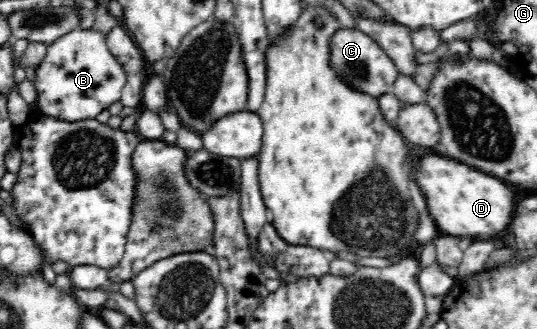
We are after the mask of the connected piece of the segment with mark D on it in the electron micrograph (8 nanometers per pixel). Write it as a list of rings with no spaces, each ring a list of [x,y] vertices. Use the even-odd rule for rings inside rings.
[[[439,155],[423,157],[423,161],[419,163],[417,181],[419,187],[423,187],[427,207],[435,223],[449,235],[461,239],[493,239],[509,227],[516,213],[515,195],[505,183],[453,159],[445,159]]]

